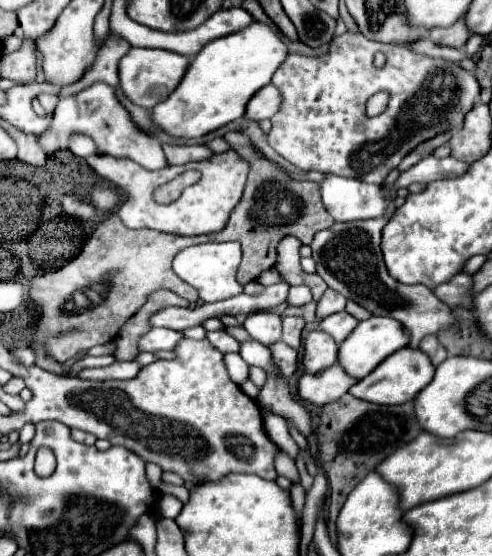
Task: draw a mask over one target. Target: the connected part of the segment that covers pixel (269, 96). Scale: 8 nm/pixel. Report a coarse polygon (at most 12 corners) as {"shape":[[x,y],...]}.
{"shape":[[269,83],[247,103],[251,121],[271,119],[281,103],[279,91]]}

